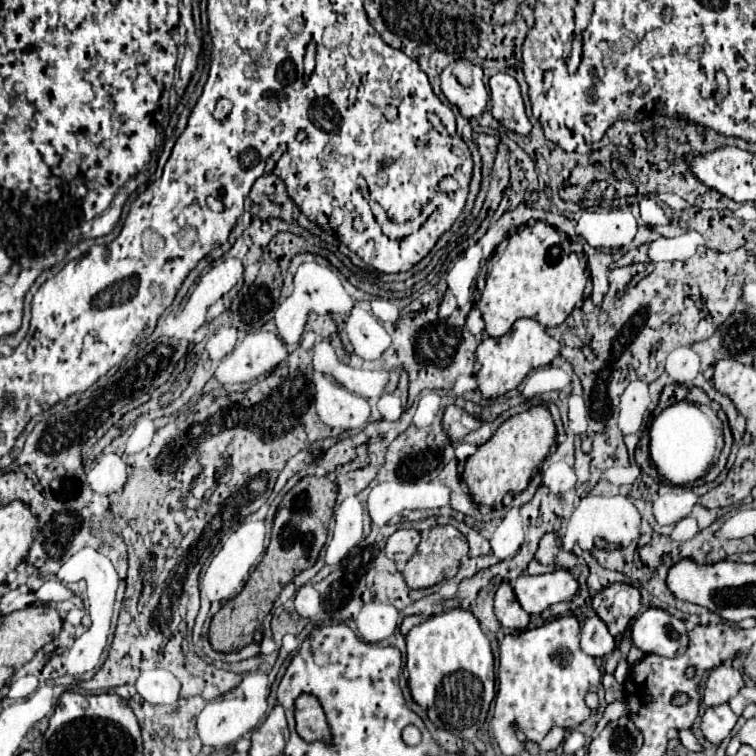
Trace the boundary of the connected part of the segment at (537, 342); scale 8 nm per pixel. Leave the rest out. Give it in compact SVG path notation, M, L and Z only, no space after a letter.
M520 318L514 322L514 328L508 334L500 338L486 336L478 346L476 350L476 362L480 364L480 370L476 372L478 390L482 392L484 398L498 398L510 390L516 390L530 370L548 366L558 354L560 354L560 342L548 336L544 326L540 326L532 318Z

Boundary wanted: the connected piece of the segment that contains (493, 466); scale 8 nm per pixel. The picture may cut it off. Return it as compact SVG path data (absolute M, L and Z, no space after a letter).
M532 406L530 410L516 414L508 418L496 432L494 436L478 446L476 454L468 458L462 480L468 486L468 492L476 504L500 504L508 494L516 496L520 494L530 478L538 472L540 464L550 452L550 446L556 442L556 426L552 422L552 416L548 408L544 406Z

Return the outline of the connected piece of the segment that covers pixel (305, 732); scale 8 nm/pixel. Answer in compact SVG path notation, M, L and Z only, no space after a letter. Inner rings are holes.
M302 694L296 700L296 732L302 740L306 742L330 742L330 726L326 720L326 714L318 702L316 696L312 694Z

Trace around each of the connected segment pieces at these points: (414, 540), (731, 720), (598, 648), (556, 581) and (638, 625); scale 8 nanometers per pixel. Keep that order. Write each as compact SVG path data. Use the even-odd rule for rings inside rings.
M400 528L396 530L388 542L386 542L386 556L396 562L398 570L406 566L406 562L414 556L416 548L420 544L420 532L414 528Z
M720 704L714 708L708 708L702 716L702 734L708 742L712 744L720 744L734 728L738 716L730 710L728 704Z
M594 614L590 616L584 626L582 626L582 638L580 638L580 644L582 644L582 650L590 656L608 656L614 648L616 648L616 642L612 638L612 634L608 632L606 624Z
M558 568L554 572L540 576L524 574L514 584L516 600L528 614L540 614L544 608L552 604L574 600L578 590L580 590L578 580L566 568Z
M648 608L632 624L632 642L644 654L678 656L688 648L688 632L682 620L660 608Z

